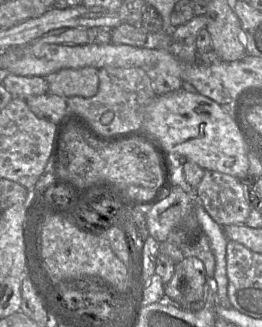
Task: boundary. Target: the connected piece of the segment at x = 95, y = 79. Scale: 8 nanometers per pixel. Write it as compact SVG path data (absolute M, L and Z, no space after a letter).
M94 67L61 69L45 78L49 92L65 98L92 97L99 88L99 69Z

